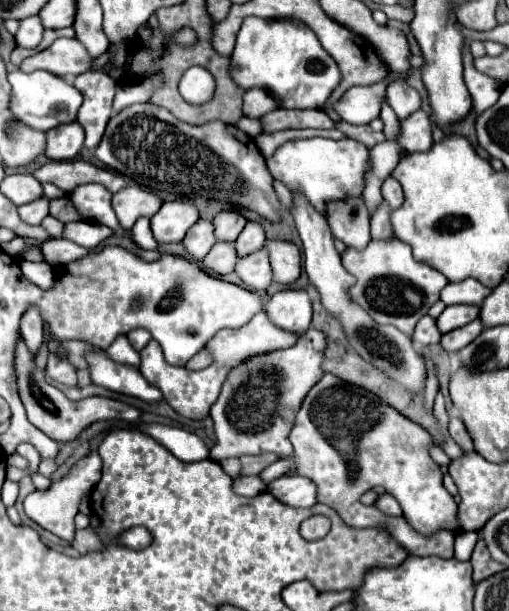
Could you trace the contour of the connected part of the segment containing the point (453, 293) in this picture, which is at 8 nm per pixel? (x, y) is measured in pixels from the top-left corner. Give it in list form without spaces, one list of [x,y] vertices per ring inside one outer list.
[[[465,279],[465,281],[457,281],[457,283],[449,283],[443,291],[441,291],[441,301],[445,305],[457,305],[457,303],[465,303],[465,305],[481,305],[483,299],[491,293],[491,289],[487,289],[485,285],[481,285],[475,279]]]

